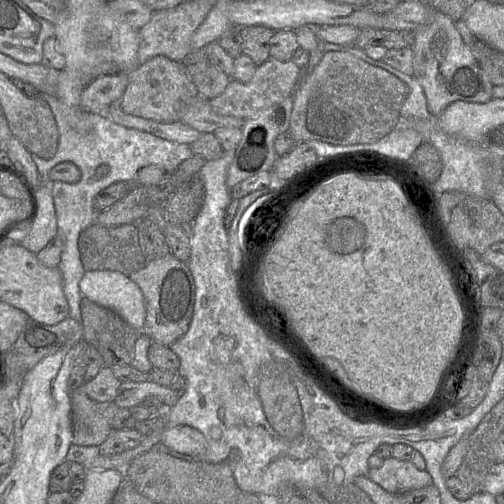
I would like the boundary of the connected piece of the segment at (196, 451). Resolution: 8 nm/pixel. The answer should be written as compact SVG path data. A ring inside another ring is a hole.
M187 425L166 427L161 435L161 443L172 451L190 456L203 454L207 450L202 433Z

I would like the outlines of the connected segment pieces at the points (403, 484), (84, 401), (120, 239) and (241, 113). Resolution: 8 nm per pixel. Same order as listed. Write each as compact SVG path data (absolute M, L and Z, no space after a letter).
M390 457L379 468L370 469L367 477L389 493L403 494L433 484L426 470L419 470L412 461Z
M81 387L71 392L72 444L100 446L112 432L112 420L119 409L114 402L96 402Z
M95 221L81 232L78 248L85 271L117 271L129 277L149 262L139 244L136 224L105 227Z
M269 58L256 67L253 77L246 83L231 79L226 89L219 96L209 100L211 108L223 116L234 116L244 120L252 118L260 110L268 108L289 96L294 95L294 90L300 81L302 69L292 60L280 61Z

